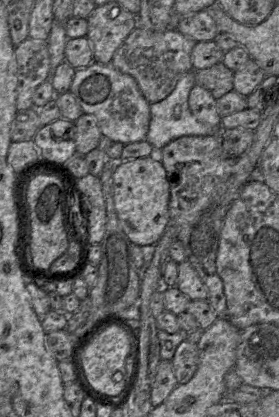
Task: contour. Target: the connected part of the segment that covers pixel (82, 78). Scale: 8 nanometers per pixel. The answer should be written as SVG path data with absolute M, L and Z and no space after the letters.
M93 61L75 70L69 91L84 113L94 115L104 139L124 145L145 141L150 123L150 103L143 96L136 80L110 64Z

